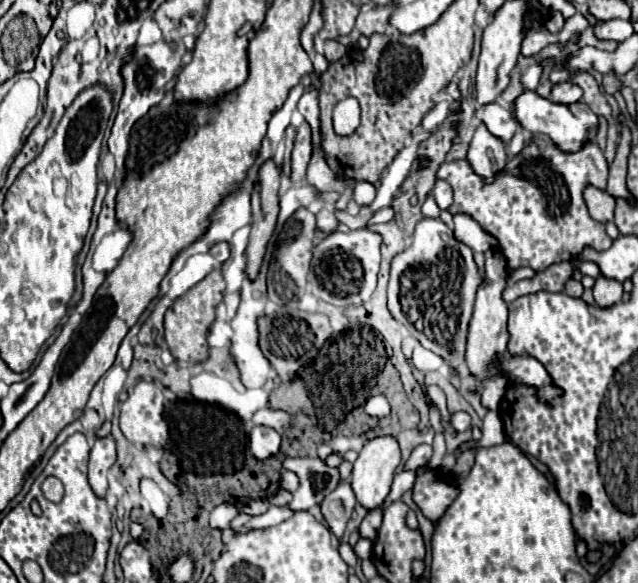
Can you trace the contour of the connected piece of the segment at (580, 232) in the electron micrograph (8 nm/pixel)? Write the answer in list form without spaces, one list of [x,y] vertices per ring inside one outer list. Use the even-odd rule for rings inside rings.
[[[535,137],[515,159],[511,159],[505,165],[505,169],[495,177],[491,185],[483,185],[483,179],[479,179],[479,175],[475,175],[471,171],[471,165],[463,159],[441,165],[437,177],[449,181],[453,187],[453,203],[449,207],[449,213],[469,215],[487,233],[497,237],[499,251],[507,259],[507,265],[511,269],[531,267],[535,271],[543,271],[553,263],[575,259],[585,247],[593,247],[595,251],[605,251],[611,247],[611,239],[605,233],[605,225],[591,219],[583,199],[583,191],[589,185],[597,189],[605,189],[607,183],[607,161],[595,141],[589,141],[577,153],[563,153],[549,139]]]

